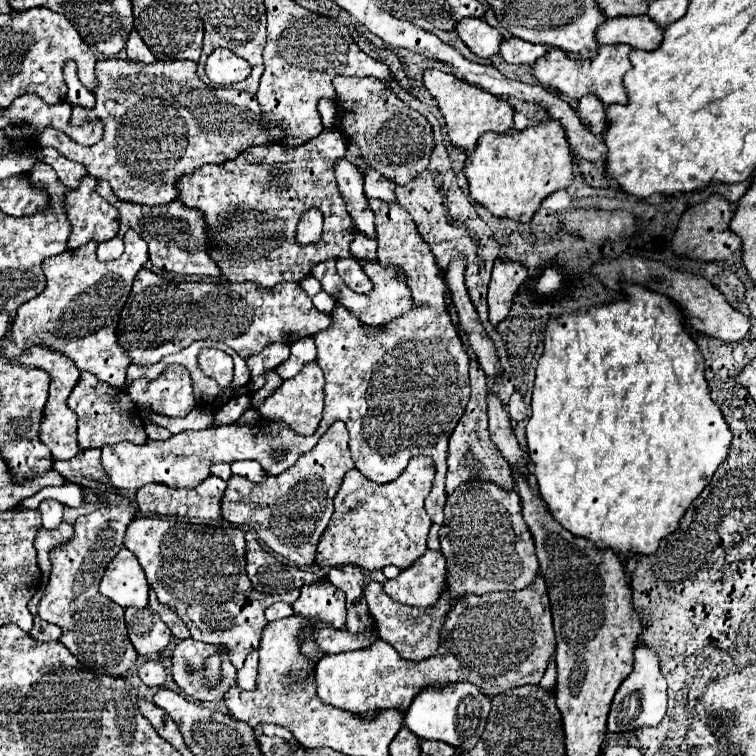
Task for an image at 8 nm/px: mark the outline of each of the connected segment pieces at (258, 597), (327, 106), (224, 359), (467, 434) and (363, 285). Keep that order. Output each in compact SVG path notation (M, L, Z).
M137 516L127 526L123 546L139 558L159 602L179 614L191 638L209 644L225 644L237 670L245 662L245 656L259 646L259 636L267 624L263 616L265 608L277 600L295 602L299 596L299 590L295 590L293 596L271 596L259 594L253 588L245 572L245 538L239 528Z
M321 100L321 104L319 104L319 110L321 110L323 126L325 126L325 128L335 128L335 122L337 122L337 106L335 106L333 102Z
M203 348L199 352L199 368L203 370L205 376L217 380L219 386L225 388L225 396L233 392L233 388L229 388L229 382L233 376L233 360L229 354L215 348Z
M471 360L471 400L461 416L461 420L457 422L451 440L449 440L449 454L447 454L447 476L445 476L445 490L447 494L453 494L457 486L471 482L471 480L483 480L483 482L493 482L499 488L503 488L505 492L515 492L515 482L513 482L513 472L511 466L507 464L507 460L501 456L501 452L497 450L497 446L493 444L493 440L489 438L487 432L487 376L481 372L479 364L475 364Z
M354 258L337 260L336 271L344 283L359 294L370 292L373 289L373 284Z

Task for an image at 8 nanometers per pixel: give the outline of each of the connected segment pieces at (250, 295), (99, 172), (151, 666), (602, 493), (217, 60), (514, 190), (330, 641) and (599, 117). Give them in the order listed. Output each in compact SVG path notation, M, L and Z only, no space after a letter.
M141 268L123 306L117 340L133 364L151 366L187 348L195 340L223 340L225 344L273 344L313 336L329 328L331 316L319 312L297 282L263 288L253 282L175 282Z
M107 58L95 64L95 76L95 108L73 106L69 124L77 126L85 122L87 114L97 114L105 124L103 140L85 148L49 126L39 134L39 146L53 146L69 160L81 162L91 176L107 180L115 196L125 202L169 204L177 198L177 180L185 174L193 174L203 164L223 164L253 144L287 136L281 124L265 126L261 122L263 112L255 94L205 86L197 76L197 62L191 60L141 64Z
M147 660L141 668L139 668L139 678L147 684L147 686L157 686L161 688L167 680L167 674L165 674L165 668L161 662L157 660Z
M625 282L623 290L625 290L623 300L615 300L603 306L591 306L589 310L577 310L571 314L559 314L547 322L545 350L537 364L531 418L527 422L527 448L529 458L535 464L539 494L547 502L553 518L557 518L559 524L573 532L575 536L589 538L597 548L613 548L617 554L633 556L653 554L659 540L663 536L669 536L677 528L685 512L685 506L689 506L701 494L717 466L725 460L729 452L731 430L723 420L721 408L711 400L709 384L705 380L705 360L691 334L685 332L685 314L681 312L681 308L677 308L677 302L641 284Z
M218 48L211 52L211 56L205 62L205 74L209 80L217 86L233 84L243 80L247 74L244 74L246 61L240 60L233 52L225 48Z
M547 120L525 130L509 130L507 134L487 132L477 142L475 152L467 156L465 174L471 198L491 214L529 222L547 196L573 184L573 152L559 120Z
M317 620L313 622L313 626L317 628L315 636L317 636L317 642L319 642L319 648L323 650L323 654L339 654L339 652L347 652L347 650L367 648L367 646L371 646L379 638L377 632L353 636L347 630L329 628L327 624L321 624Z
M583 96L579 100L579 118L581 122L595 132L595 136L601 136L607 130L607 112L605 112L605 104L601 104L601 100L597 100L597 96Z

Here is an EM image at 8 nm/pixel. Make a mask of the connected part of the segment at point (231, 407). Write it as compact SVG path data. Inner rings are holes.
M239 396L237 400L229 400L229 404L221 408L221 412L215 412L215 420L219 426L231 424L241 416L241 412L245 412L245 408L249 408L249 396Z

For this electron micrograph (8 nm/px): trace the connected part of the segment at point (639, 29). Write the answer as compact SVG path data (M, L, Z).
M645 16L609 18L597 30L601 44L631 44L639 50L655 50L663 42L663 28Z

